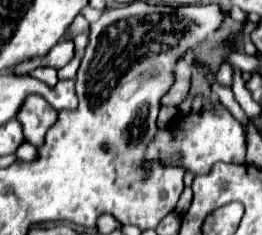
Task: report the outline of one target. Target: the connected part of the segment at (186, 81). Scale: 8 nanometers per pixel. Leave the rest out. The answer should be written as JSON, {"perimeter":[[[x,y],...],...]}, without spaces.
{"perimeter":[[[180,60],[174,72],[176,72],[176,82],[170,88],[170,92],[162,98],[164,106],[178,106],[190,90],[190,66],[188,66],[188,62]]]}

